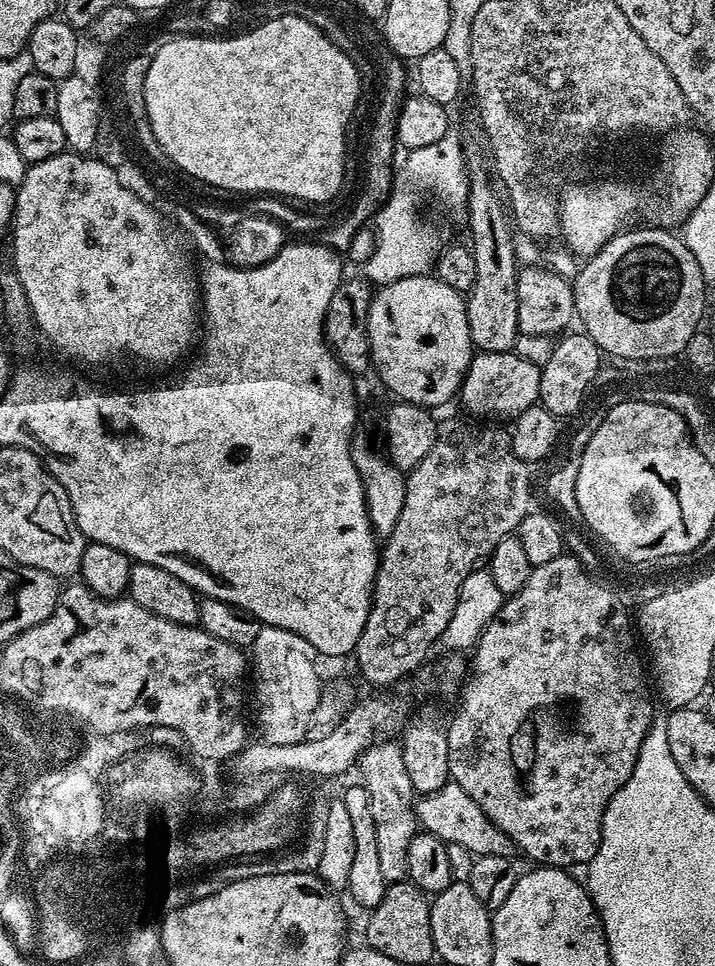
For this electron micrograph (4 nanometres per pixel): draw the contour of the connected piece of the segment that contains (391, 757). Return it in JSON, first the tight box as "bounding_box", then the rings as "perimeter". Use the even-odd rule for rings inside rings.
{"bounding_box":[358,742,418,882],"perimeter":[[[373,742],[369,745],[363,753],[360,754],[358,759],[358,769],[360,768],[360,776],[362,781],[362,787],[365,790],[366,795],[369,798],[369,814],[373,818],[373,840],[376,843],[378,852],[378,867],[382,870],[385,881],[388,882],[400,882],[405,879],[405,860],[406,860],[406,846],[410,846],[410,838],[414,838],[418,831],[418,821],[414,813],[414,793],[412,790],[412,783],[410,782],[410,774],[406,774],[406,764],[402,762],[402,754],[400,753],[399,743],[392,742],[392,744],[380,744],[380,742]]]}

